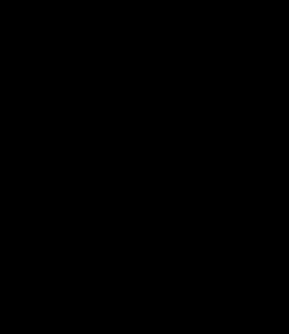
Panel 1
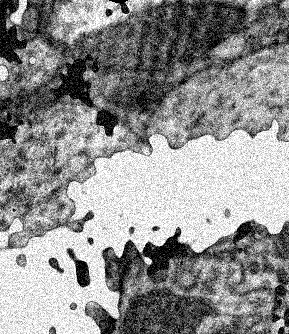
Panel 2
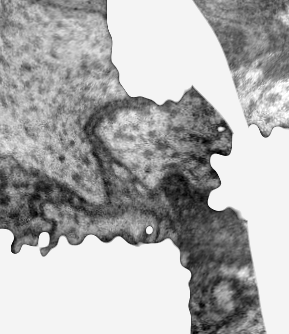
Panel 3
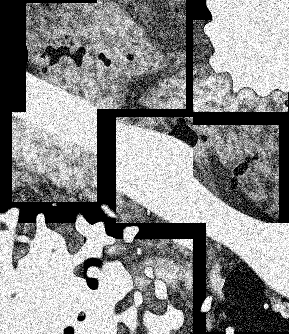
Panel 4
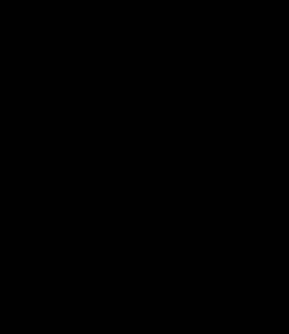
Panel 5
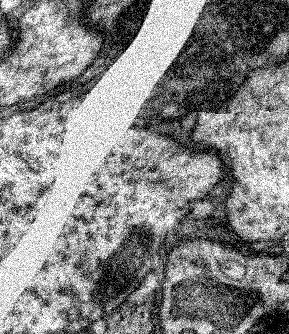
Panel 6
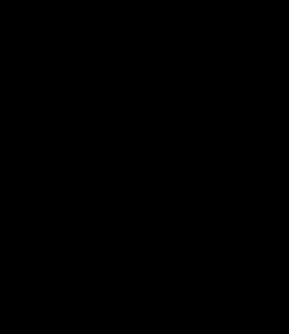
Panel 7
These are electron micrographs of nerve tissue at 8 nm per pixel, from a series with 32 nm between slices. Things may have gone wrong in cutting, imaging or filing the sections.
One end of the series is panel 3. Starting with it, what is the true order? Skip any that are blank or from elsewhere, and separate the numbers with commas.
3, 4, 2, 6

